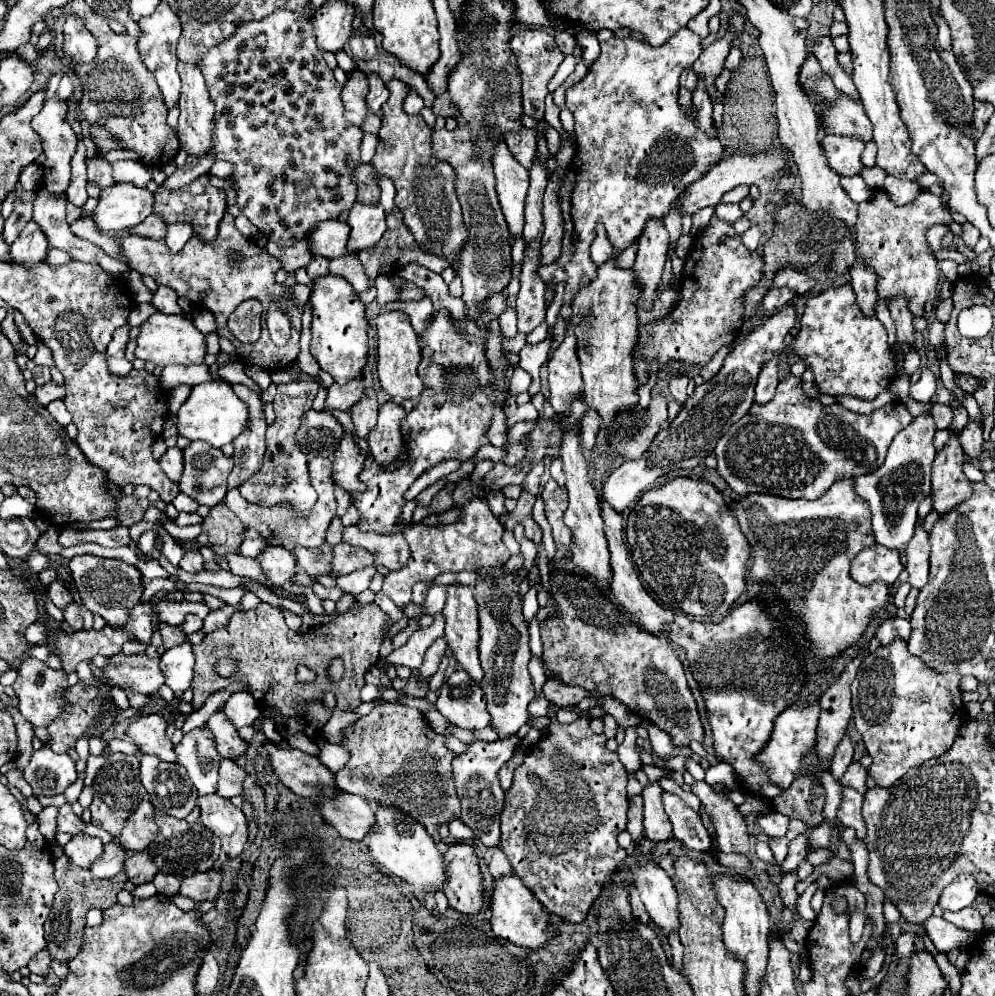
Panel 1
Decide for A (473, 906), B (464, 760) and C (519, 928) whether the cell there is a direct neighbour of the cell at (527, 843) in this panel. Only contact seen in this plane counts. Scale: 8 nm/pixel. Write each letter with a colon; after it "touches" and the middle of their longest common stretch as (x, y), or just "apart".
A: apart
B: touches (499, 819)
C: touches (528, 888)

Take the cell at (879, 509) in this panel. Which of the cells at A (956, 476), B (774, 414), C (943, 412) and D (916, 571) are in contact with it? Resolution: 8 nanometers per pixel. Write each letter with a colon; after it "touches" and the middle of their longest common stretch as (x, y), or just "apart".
A: touches (931, 471)
B: touches (886, 454)
C: touches (934, 421)
D: touches (911, 536)

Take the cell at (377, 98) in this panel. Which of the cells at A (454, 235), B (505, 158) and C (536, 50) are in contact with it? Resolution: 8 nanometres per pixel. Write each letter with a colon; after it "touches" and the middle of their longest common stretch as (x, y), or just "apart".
A: touches (389, 94)
B: apart
C: apart

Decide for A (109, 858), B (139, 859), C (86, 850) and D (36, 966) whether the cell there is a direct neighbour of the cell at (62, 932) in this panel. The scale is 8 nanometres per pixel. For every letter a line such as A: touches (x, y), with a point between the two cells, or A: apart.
A: touches (103, 878)
B: touches (126, 875)
C: touches (74, 863)
D: touches (48, 953)

